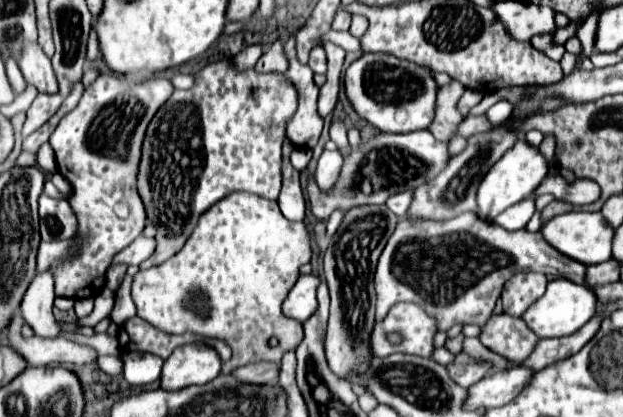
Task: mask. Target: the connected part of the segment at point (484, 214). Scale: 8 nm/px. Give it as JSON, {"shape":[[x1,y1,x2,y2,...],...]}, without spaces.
{"shape":[[525,139,517,141,517,145,513,145,513,149,509,149,509,153,505,153,505,157,501,157,501,161,497,161,489,169,489,173,483,177,479,191,477,191,479,217,493,221,507,207,527,199,537,189,537,185,547,177,547,167,549,163,545,155,539,151,539,147,529,145]]}

